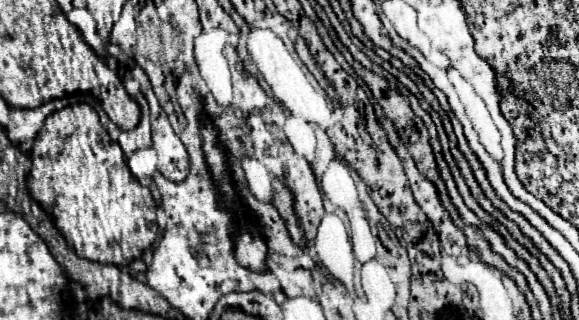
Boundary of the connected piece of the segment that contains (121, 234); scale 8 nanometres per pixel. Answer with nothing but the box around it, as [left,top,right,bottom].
[28,104,158,266]

